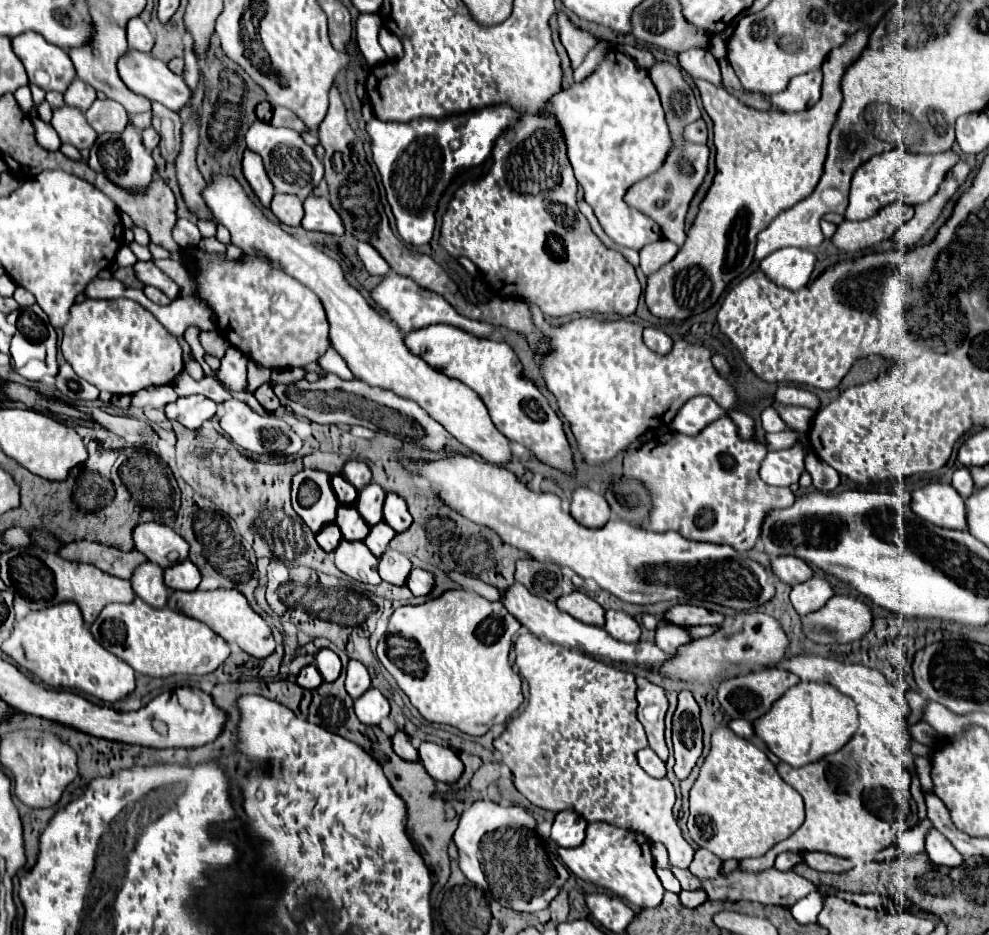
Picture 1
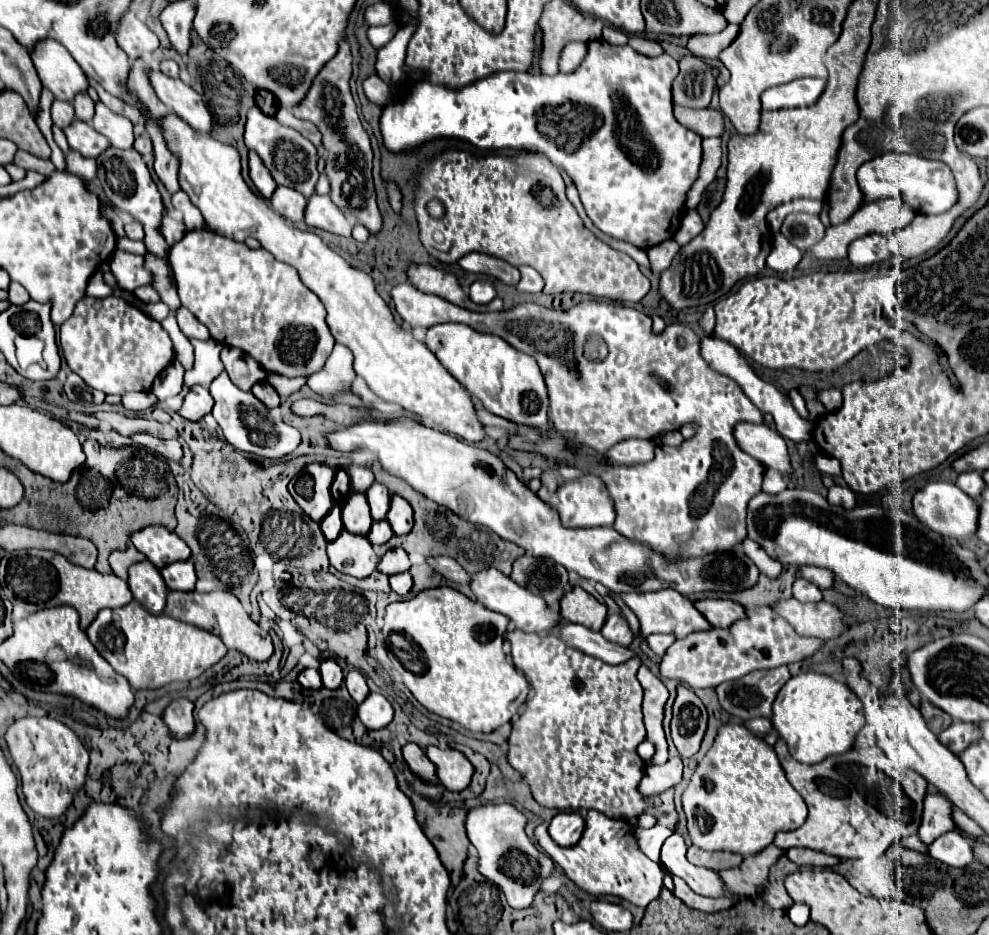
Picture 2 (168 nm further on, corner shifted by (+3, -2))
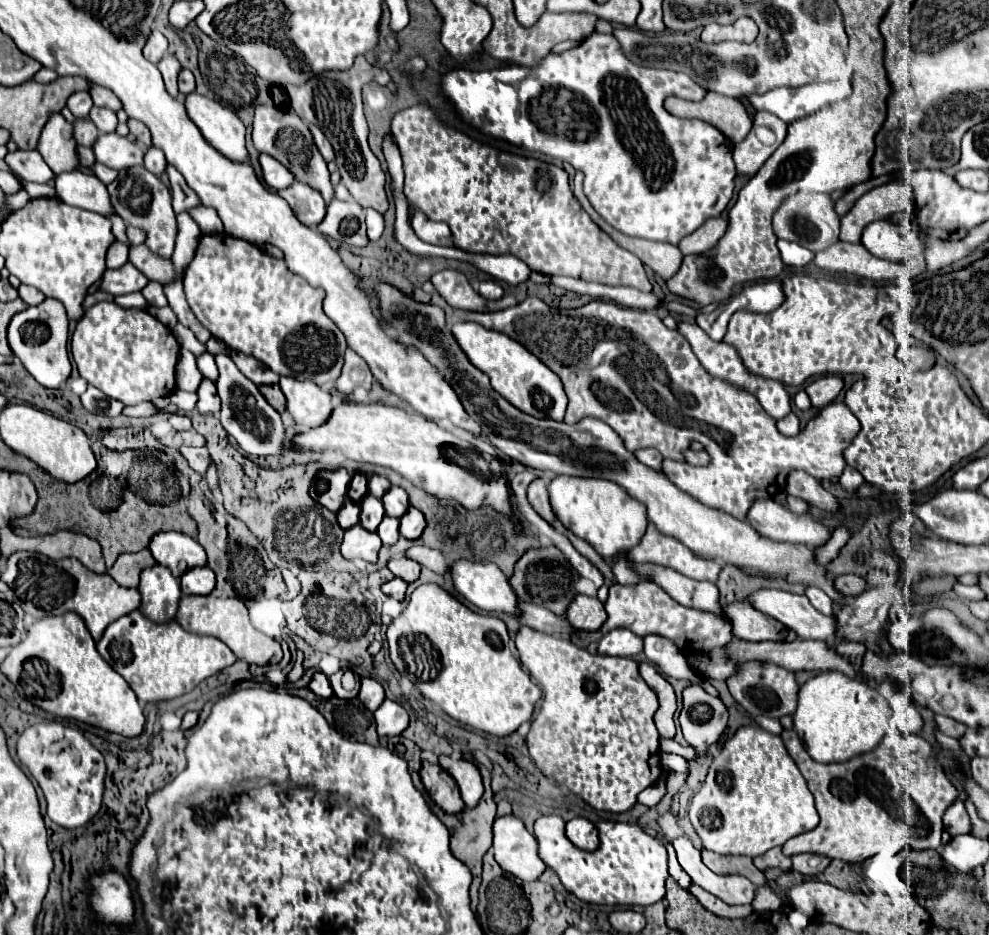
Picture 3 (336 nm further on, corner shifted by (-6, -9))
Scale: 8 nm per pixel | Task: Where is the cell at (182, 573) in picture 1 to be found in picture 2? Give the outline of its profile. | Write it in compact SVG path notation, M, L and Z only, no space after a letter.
M183 560L183 562L173 562L169 566L165 566L161 570L161 576L167 584L169 590L181 590L181 592L189 592L195 588L195 568L191 560Z

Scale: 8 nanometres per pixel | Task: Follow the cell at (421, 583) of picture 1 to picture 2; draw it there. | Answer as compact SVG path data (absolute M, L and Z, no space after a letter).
M403 572L403 574L395 574L393 578L389 578L391 582L391 590L397 592L399 596L407 596L413 588L413 578L409 572Z

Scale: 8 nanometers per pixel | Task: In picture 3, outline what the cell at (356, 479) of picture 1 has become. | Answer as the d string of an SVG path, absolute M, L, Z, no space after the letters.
M372 475L370 481L368 481L368 491L374 495L374 497L382 497L386 491L390 489L390 481L382 475Z

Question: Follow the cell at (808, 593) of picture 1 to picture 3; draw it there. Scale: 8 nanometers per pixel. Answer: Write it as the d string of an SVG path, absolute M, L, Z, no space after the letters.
M808 587L806 589L806 597L810 599L810 603L824 615L832 615L832 599L818 587Z

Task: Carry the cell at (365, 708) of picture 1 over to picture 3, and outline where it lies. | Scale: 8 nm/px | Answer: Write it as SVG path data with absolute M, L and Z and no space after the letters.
M386 699L376 711L374 711L374 717L376 717L376 725L378 725L378 735L382 737L388 737L390 731L398 733L398 731L404 731L408 727L408 713L406 709L396 703L396 701L390 701Z

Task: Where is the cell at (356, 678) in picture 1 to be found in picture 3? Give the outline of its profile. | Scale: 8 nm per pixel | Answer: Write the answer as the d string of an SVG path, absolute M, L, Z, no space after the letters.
M372 677L361 678L360 685L358 699L370 711L376 711L382 705L382 701L384 701L384 689L382 689L382 685L376 679L372 679Z

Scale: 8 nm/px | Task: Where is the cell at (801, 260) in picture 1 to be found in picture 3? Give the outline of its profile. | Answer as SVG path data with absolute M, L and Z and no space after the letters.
M780 239L778 249L780 249L780 255L782 255L782 261L786 265L792 265L792 267L804 267L814 259L812 251L804 249L804 247L800 247L798 243L792 243L792 241Z

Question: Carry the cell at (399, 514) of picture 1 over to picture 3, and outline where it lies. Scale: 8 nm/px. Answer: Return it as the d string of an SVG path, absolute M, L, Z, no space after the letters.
M410 507L404 513L404 517L400 519L400 533L406 539L418 539L422 535L424 527L426 527L426 519L424 519L424 515L416 507Z

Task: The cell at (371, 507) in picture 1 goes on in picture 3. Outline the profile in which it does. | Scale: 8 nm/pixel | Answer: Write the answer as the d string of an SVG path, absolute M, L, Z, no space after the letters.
M390 487L386 491L386 495L382 497L382 503L384 503L386 515L388 517L396 517L396 519L400 519L406 513L406 509L410 507L408 493L402 487Z

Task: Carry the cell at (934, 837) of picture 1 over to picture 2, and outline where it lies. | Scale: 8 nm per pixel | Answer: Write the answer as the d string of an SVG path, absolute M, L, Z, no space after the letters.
M947 832L939 836L931 846L929 846L929 856L953 866L953 868L963 868L973 860L971 846L965 838L961 838L957 832Z

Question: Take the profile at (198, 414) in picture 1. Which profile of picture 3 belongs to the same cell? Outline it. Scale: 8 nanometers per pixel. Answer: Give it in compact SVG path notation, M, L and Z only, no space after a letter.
M204 379L198 389L198 411L200 413L218 413L220 397L216 393L216 385L210 379Z

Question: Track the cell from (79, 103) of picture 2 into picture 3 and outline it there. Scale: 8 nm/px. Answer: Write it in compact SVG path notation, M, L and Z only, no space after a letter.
M94 107L94 109L90 111L90 119L92 119L92 123L98 127L100 133L114 133L114 131L116 131L118 119L116 119L116 113L110 111L110 109Z

